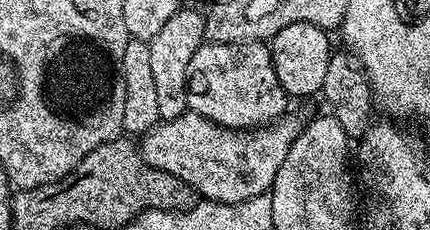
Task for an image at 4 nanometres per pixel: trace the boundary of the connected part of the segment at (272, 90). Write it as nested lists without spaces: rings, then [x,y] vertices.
[[[205,41],[190,59],[190,68],[186,68],[186,96],[191,113],[231,130],[267,126],[290,105],[282,84],[278,84],[271,49],[263,41],[238,44]]]

